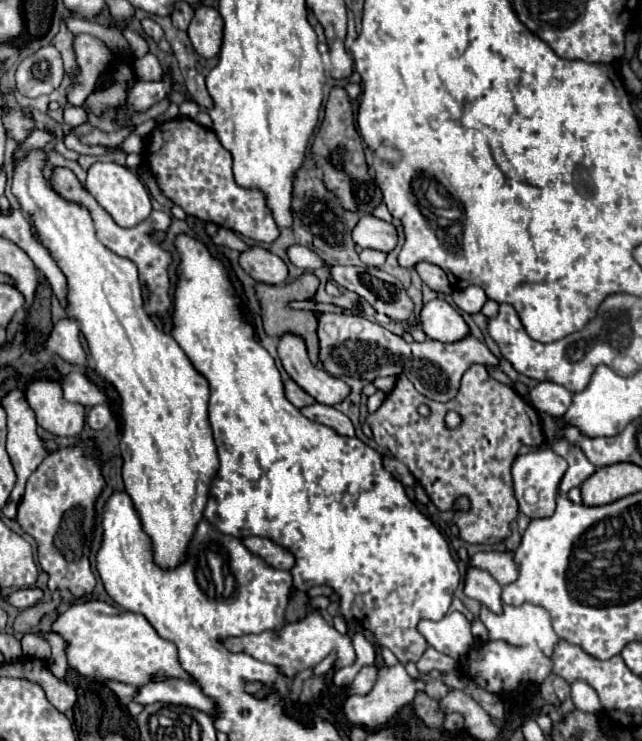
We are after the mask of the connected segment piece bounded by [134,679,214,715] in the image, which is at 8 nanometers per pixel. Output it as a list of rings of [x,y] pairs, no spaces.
[[[186,679],[150,681],[142,687],[138,687],[134,701],[140,703],[140,705],[150,705],[150,703],[156,703],[156,701],[174,703],[174,705],[186,705],[186,707],[200,709],[208,715],[214,713],[212,699],[208,699],[194,681],[186,681]]]

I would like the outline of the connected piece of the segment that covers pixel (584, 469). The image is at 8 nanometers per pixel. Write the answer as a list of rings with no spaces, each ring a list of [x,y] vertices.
[[[560,439],[556,443],[550,445],[558,455],[562,455],[568,461],[568,469],[560,481],[560,493],[568,493],[572,487],[578,487],[584,479],[588,479],[596,467],[586,459],[586,455],[572,443],[568,443],[566,439]]]

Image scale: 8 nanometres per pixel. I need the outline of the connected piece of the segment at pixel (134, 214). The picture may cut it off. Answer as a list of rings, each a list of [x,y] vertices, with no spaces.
[[[94,163],[88,169],[88,179],[84,187],[94,195],[94,199],[110,213],[110,217],[124,229],[138,225],[150,215],[150,195],[144,189],[142,181],[124,165],[116,163]]]

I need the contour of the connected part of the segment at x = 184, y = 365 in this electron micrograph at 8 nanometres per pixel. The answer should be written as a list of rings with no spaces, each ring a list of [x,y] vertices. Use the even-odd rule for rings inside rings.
[[[40,149],[30,151],[24,159],[18,159],[14,163],[12,193],[18,197],[22,211],[32,215],[32,223],[40,233],[42,245],[52,253],[52,259],[68,279],[68,315],[80,321],[82,335],[88,341],[89,367],[110,381],[120,393],[124,421],[120,441],[120,453],[124,459],[124,487],[132,503],[136,503],[136,511],[140,511],[144,533],[152,539],[152,557],[156,563],[160,563],[160,567],[176,567],[176,563],[184,563],[188,539],[192,539],[192,531],[196,531],[196,523],[202,519],[212,477],[218,471],[216,445],[208,423],[208,381],[194,369],[172,335],[162,333],[146,315],[142,307],[142,287],[136,265],[130,259],[112,253],[96,239],[90,213],[74,203],[64,201],[50,189],[46,177],[40,173],[42,163],[44,153]]]

